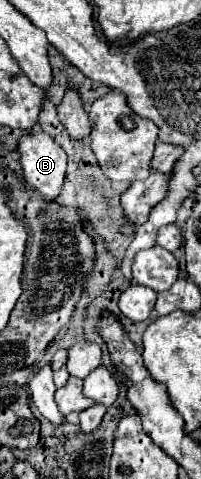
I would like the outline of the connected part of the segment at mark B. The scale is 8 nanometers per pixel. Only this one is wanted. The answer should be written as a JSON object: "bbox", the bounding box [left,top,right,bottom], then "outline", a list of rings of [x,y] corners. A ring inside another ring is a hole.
{"bbox":[18,131,66,199],"outline":[[[34,131],[18,141],[26,183],[48,199],[56,199],[66,177],[66,153],[46,133]]]}

